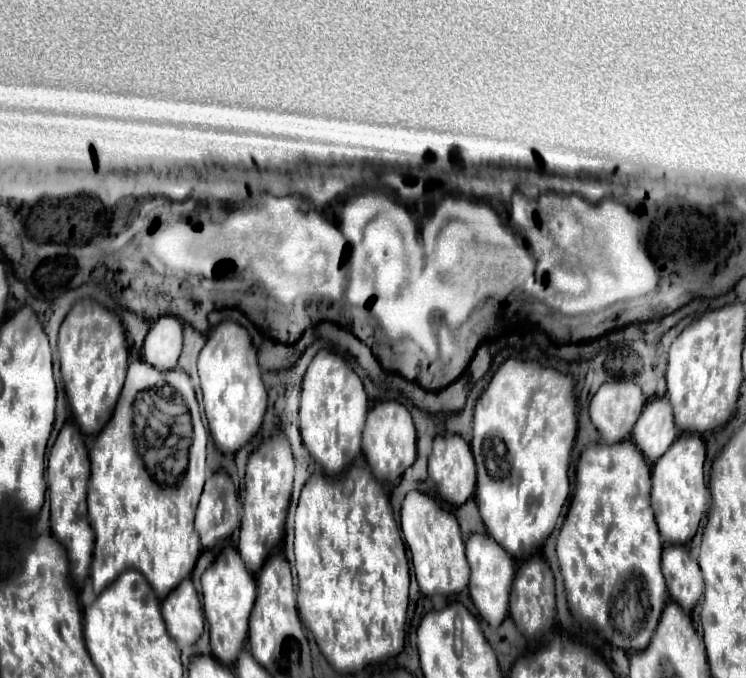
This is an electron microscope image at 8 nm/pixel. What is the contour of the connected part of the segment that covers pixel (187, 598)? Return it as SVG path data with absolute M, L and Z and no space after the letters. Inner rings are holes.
M186 578L174 592L162 600L162 616L168 634L180 648L192 646L204 632L204 614L192 580Z

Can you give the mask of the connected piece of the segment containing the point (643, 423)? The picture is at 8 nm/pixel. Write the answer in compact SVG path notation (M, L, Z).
M666 398L648 402L632 432L632 440L650 464L654 464L672 446L676 436L678 430L674 426L670 402Z

